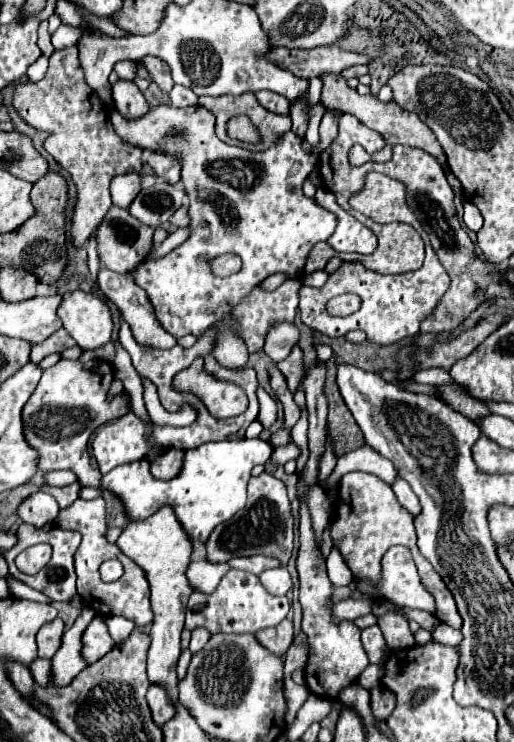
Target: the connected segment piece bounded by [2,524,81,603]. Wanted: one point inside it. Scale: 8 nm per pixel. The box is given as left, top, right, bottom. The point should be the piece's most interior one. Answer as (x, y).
(57, 580)

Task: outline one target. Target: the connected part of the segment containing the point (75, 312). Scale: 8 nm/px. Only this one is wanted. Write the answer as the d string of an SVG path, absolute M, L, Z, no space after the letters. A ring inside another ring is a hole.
M81 289L65 295L59 305L59 317L67 333L83 349L99 349L111 341L113 317L105 301Z

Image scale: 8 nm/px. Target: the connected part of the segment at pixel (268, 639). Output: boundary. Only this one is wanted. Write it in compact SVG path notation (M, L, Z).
M283 619L279 625L275 625L275 627L271 627L271 629L257 631L255 637L257 637L259 643L263 643L263 647L267 647L271 653L275 653L275 655L285 655L285 651L287 651L289 645L293 643L293 623L291 623L291 619Z

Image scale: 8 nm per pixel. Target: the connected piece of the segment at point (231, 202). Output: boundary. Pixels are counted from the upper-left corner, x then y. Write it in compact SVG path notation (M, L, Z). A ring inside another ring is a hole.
M157 105L157 107L151 107L151 109L147 111L147 115L141 115L141 117L135 117L135 119L125 119L117 109L113 109L113 111L111 111L111 123L113 123L113 127L115 127L115 133L117 133L121 139L125 139L125 141L129 141L129 143L133 143L133 145L137 145L137 147L143 147L143 149L147 149L147 151L167 151L167 153L173 153L173 155L179 157L179 161L181 161L181 165L183 165L183 169L181 169L181 181L185 183L185 191L187 191L187 195L189 195L189 215L191 215L191 225L189 225L189 227L191 227L191 237L189 237L183 245L179 245L175 251L171 251L169 255L165 255L165 257L161 257L161 259L157 259L157 261L151 259L151 261L143 263L137 271L131 273L133 279L135 279L135 283L137 283L141 289L147 291L149 301L151 301L153 307L155 307L155 313L157 313L159 323L161 323L163 329L169 331L175 339L179 339L179 337L183 337L183 335L189 335L189 333L195 335L195 337L201 337L209 327L217 325L217 323L219 323L243 297L247 297L249 291L251 291L257 283L261 283L265 277L269 277L269 275L273 275L273 273L279 273L279 271L289 273L289 277L297 277L297 275L303 271L303 265L305 265L305 259L307 259L307 253L311 251L311 247L313 247L315 243L319 243L319 241L327 241L327 239L333 235L335 227L337 227L337 215L331 213L331 211L327 211L327 209L323 209L323 207L319 207L319 203L315 203L315 199L309 199L309 197L305 197L305 193L303 193L303 181L307 179L307 175L309 175L311 171L317 169L317 157L315 157L315 155L311 157L311 153L307 153L307 151L303 149L303 139L301 139L299 135L295 135L293 131L285 133L285 135L281 137L281 141L279 141L277 145L273 145L271 149L257 151L257 153L253 151L253 153L251 153L251 151L247 151L247 149L231 147L231 145L219 141L217 135L215 135L215 117L211 115L211 111L207 111L205 107L199 107L199 105L195 105L195 107L185 107L185 109L177 109L177 107L171 107L171 105ZM223 253L235 253L235 255L239 255L241 261L243 261L241 271L235 273L235 275L231 275L231 277L225 277L225 279L215 277L215 275L211 273L211 267L209 267L209 261L211 261L213 257L217 257L217 255L223 255Z

